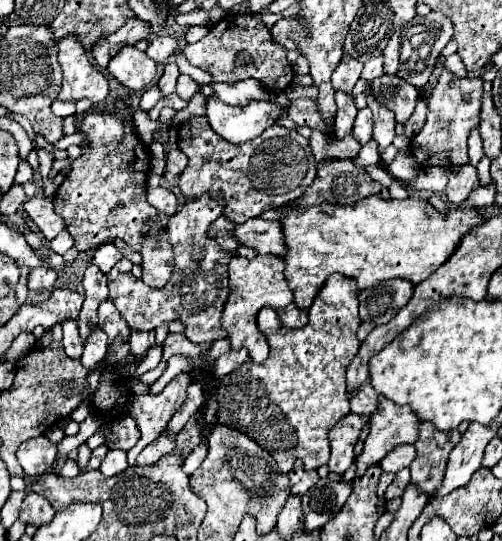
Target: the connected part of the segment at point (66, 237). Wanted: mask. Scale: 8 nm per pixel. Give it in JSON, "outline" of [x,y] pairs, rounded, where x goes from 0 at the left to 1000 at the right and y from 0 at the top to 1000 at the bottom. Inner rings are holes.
{"outline":[[[124,425],[104,447],[100,447],[100,458],[112,466],[112,470],[127,470],[131,462],[139,462],[147,455],[147,440],[135,433],[135,425]]]}

